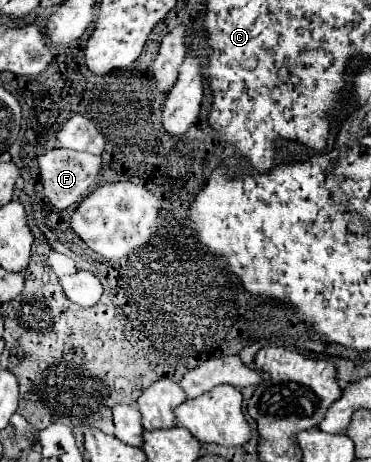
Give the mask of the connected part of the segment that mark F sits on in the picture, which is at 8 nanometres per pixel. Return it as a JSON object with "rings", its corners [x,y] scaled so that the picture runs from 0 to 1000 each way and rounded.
{"rings":[[[143,323],[121,327],[105,344],[105,379],[116,392],[116,418],[127,435],[148,448],[191,448],[218,439],[229,418],[251,409],[251,400],[267,387],[272,374],[272,340],[240,335],[240,331],[213,331],[197,323]]]}

